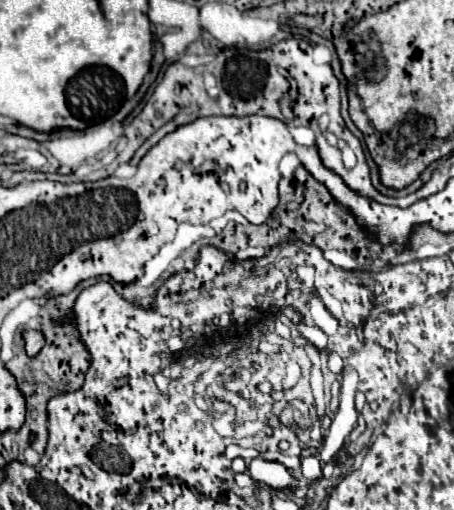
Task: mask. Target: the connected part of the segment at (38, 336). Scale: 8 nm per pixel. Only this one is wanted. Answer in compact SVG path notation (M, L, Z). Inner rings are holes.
M24 330L24 332L22 332L22 338L24 338L24 342L26 342L26 354L28 354L30 358L38 356L38 352L40 352L42 346L44 346L44 334L42 334L42 330Z

